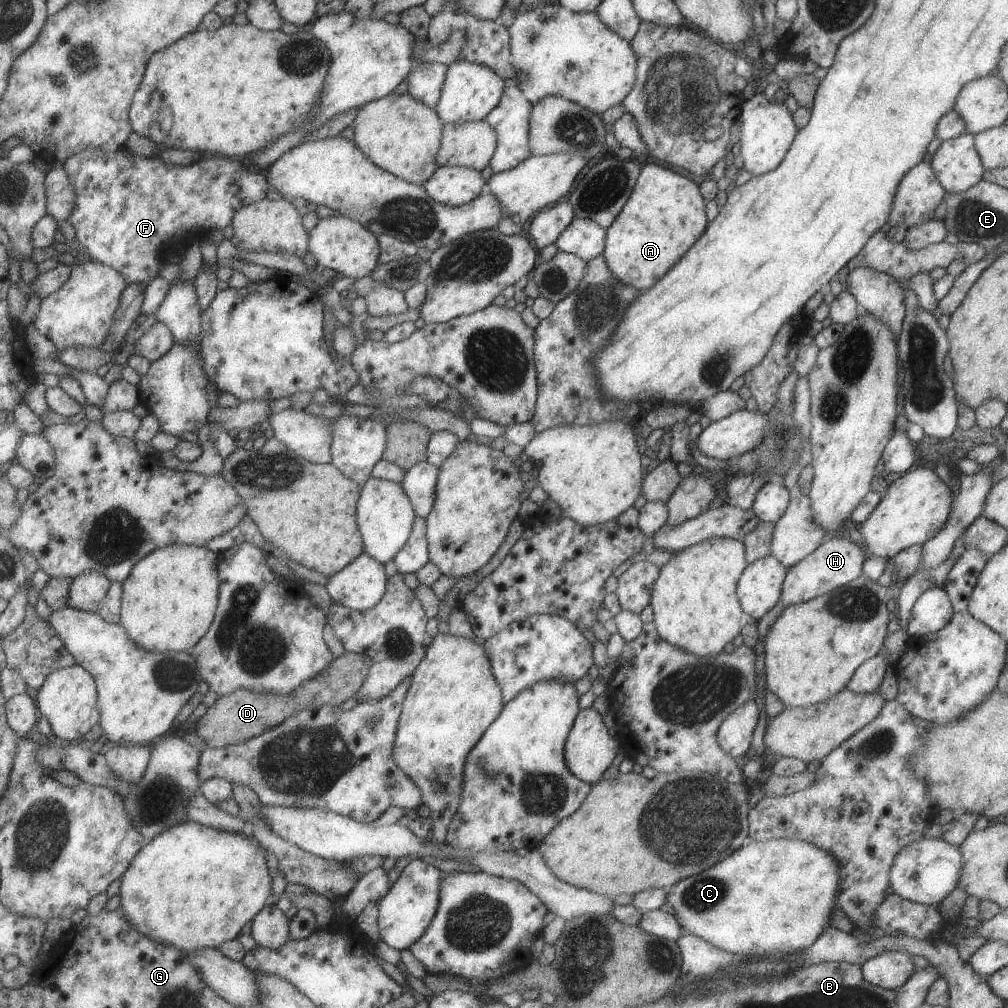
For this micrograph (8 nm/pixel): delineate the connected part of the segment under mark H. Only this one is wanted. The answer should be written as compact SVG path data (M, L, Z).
M827 537L813 552L807 554L797 564L786 568L780 594L780 600L784 608L805 602L838 586L847 584L861 575L861 564L864 560L864 552L855 541Z

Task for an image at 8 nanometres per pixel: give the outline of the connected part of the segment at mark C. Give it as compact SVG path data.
M793 839L749 841L721 862L697 874L679 879L666 889L665 900L673 909L677 924L716 949L736 955L778 952L791 955L811 946L831 924L829 916L837 908L840 872L836 860L815 845Z

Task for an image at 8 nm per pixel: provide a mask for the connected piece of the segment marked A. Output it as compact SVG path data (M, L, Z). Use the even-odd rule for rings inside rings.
M643 160L625 206L605 229L606 240L602 254L611 272L621 282L634 286L640 292L650 289L703 234L707 226L704 205L699 187L693 180L672 172L669 167L657 162Z

